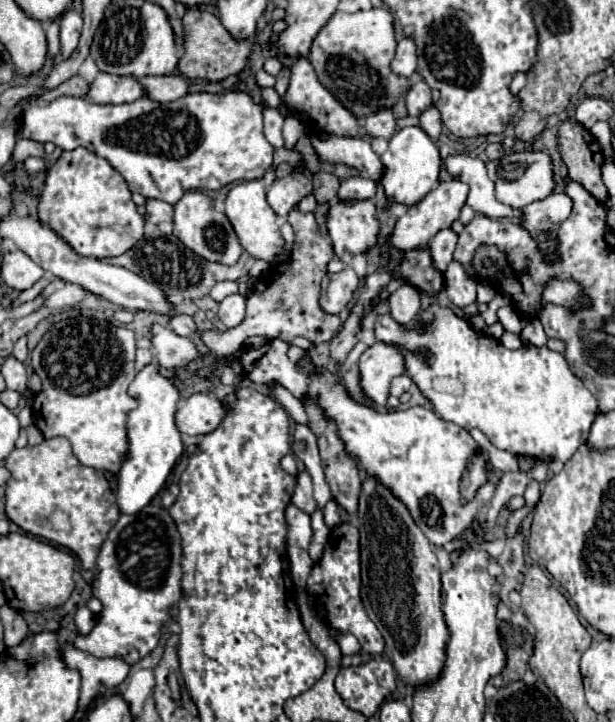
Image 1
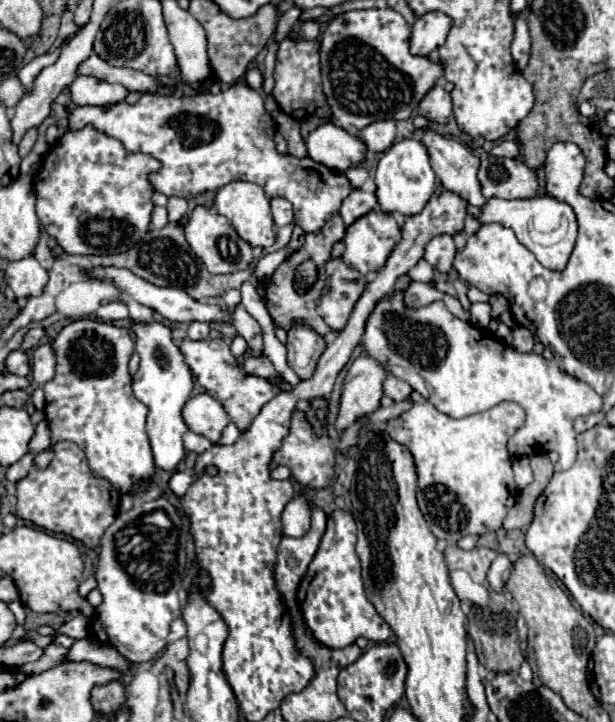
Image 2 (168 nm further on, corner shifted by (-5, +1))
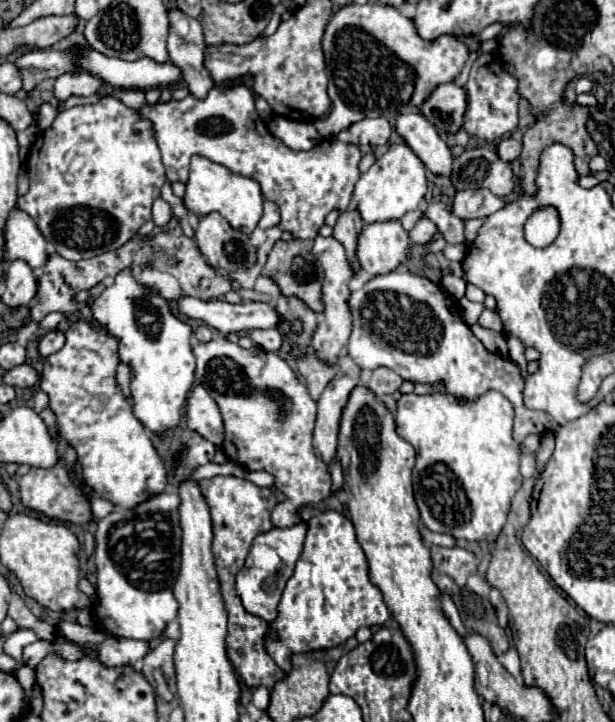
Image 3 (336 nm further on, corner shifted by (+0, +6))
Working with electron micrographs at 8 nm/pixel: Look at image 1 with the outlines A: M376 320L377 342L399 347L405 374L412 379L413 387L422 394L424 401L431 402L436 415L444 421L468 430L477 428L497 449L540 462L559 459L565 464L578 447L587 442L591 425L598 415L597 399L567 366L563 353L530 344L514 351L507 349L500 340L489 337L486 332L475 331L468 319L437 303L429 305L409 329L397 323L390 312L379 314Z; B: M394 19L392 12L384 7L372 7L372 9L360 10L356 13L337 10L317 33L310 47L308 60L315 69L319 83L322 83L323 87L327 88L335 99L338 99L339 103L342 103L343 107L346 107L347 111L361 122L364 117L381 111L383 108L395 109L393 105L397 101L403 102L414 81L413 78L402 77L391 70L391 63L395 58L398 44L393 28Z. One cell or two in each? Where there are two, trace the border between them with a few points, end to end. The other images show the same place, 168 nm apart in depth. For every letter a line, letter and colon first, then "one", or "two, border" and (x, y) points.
A: one
B: one

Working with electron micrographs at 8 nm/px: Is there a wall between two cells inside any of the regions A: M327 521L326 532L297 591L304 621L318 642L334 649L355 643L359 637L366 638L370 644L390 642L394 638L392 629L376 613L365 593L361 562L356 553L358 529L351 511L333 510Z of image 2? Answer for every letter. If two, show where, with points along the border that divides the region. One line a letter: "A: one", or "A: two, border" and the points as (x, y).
A: one

